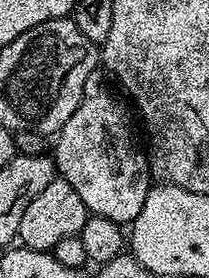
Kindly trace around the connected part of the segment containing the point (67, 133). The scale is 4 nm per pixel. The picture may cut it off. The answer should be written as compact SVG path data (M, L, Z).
M100 72L91 73L81 103L56 140L56 172L77 192L88 212L122 225L135 221L151 188L148 156L133 146L133 135L124 109L107 89Z

